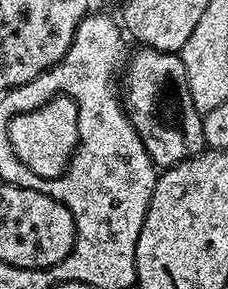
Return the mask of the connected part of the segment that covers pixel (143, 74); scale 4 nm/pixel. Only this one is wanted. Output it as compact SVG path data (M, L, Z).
M143 46L137 47L135 50L137 52L133 56L131 53L127 57L126 67L122 72L124 113L134 126L134 130L138 130L138 138L142 138L142 142L146 146L146 154L150 154L150 158L162 156L167 147L178 146L184 135L179 126L166 128L160 118L160 98L164 88L170 85L176 88L179 87L179 81L176 80L173 65L173 59L176 54Z

